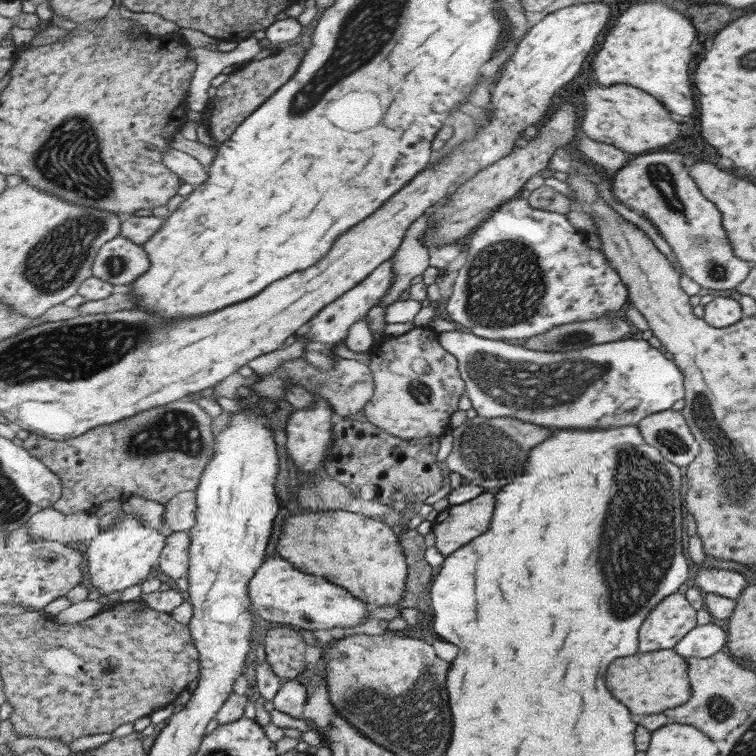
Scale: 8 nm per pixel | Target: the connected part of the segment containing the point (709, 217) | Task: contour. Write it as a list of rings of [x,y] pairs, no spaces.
[[[649,152],[643,155],[636,155],[613,175],[613,194],[626,206],[644,215],[652,222],[652,225],[658,230],[663,240],[669,245],[677,258],[677,262],[682,273],[698,284],[701,290],[713,288],[715,291],[729,290],[737,286],[741,280],[747,276],[749,269],[754,266],[753,263],[747,263],[739,260],[732,251],[732,246],[721,228],[721,214],[719,210],[705,200],[695,182],[691,180],[691,174],[687,174],[683,166],[683,156],[673,154],[673,152]]]

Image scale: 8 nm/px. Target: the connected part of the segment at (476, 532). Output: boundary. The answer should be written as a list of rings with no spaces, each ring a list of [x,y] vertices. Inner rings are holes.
[[[485,491],[465,504],[449,505],[432,522],[435,547],[445,557],[461,550],[487,534],[495,511],[496,495]]]

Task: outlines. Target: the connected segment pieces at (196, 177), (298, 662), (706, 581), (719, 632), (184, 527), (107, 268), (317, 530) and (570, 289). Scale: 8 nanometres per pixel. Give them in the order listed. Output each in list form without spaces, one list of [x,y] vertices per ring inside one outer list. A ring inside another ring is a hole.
[[[171,147],[168,151],[165,151],[163,162],[169,170],[178,174],[183,182],[194,186],[203,184],[210,177],[209,167],[203,167],[203,164],[195,156],[187,154],[187,152],[181,152],[177,148]]]
[[[288,626],[272,627],[266,633],[263,646],[265,660],[283,682],[292,681],[306,670],[307,642],[299,630]]]
[[[701,568],[691,585],[697,589],[701,588],[701,592],[715,593],[736,600],[747,584],[744,576],[736,571]]]
[[[715,623],[696,626],[674,646],[674,651],[687,658],[707,658],[724,650],[726,633]]]
[[[196,491],[180,492],[166,504],[164,518],[174,532],[191,530],[196,525]]]
[[[119,236],[106,242],[95,257],[93,277],[126,288],[150,269],[151,261],[143,244]]]
[[[303,509],[283,522],[279,554],[299,570],[330,579],[369,607],[400,606],[409,581],[409,559],[391,526],[373,517],[345,510]]]
[[[517,197],[513,201],[506,203],[499,210],[496,210],[481,226],[478,226],[467,239],[469,242],[467,259],[465,264],[459,269],[458,276],[452,286],[452,295],[448,300],[446,312],[452,321],[469,328],[471,333],[479,335],[481,338],[499,339],[509,342],[518,342],[522,339],[549,332],[556,326],[595,320],[602,318],[602,316],[608,316],[612,312],[619,312],[625,306],[625,302],[630,299],[629,289],[622,281],[621,275],[614,269],[614,266],[611,266],[604,252],[587,246],[585,243],[586,233],[573,227],[571,222],[565,217],[565,214],[533,208],[529,203],[529,198],[523,200]]]

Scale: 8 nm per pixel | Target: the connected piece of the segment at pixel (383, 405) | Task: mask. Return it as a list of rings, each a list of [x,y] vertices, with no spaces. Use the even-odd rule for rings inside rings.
[[[419,326],[398,337],[384,336],[371,354],[370,369],[374,376],[374,397],[365,406],[367,418],[379,429],[407,441],[443,435],[451,424],[451,414],[459,410],[459,400],[465,394],[466,382],[459,370],[458,358],[441,343],[439,333]]]

